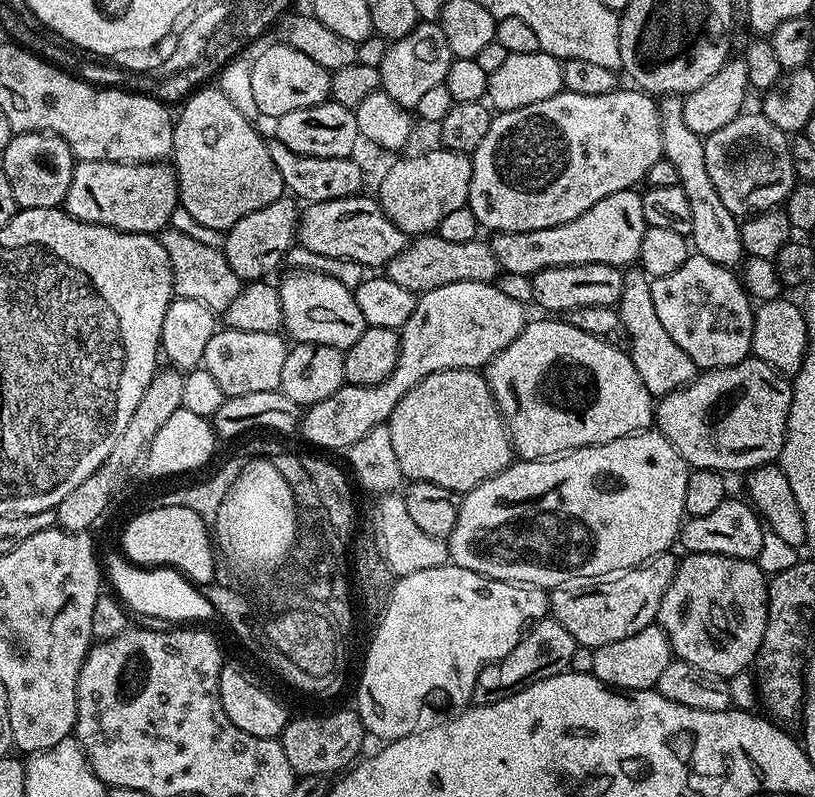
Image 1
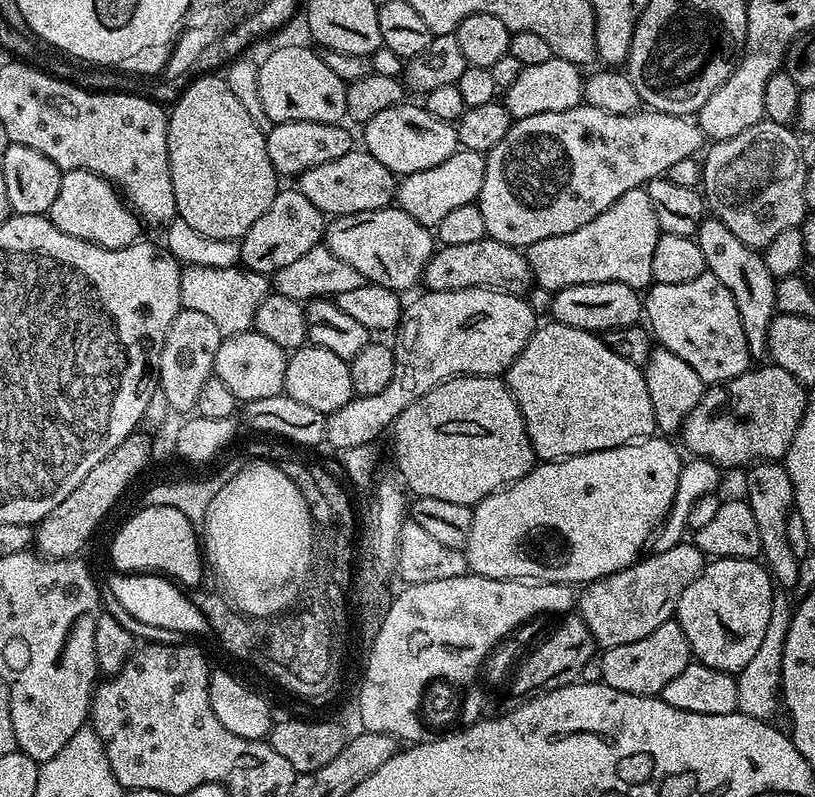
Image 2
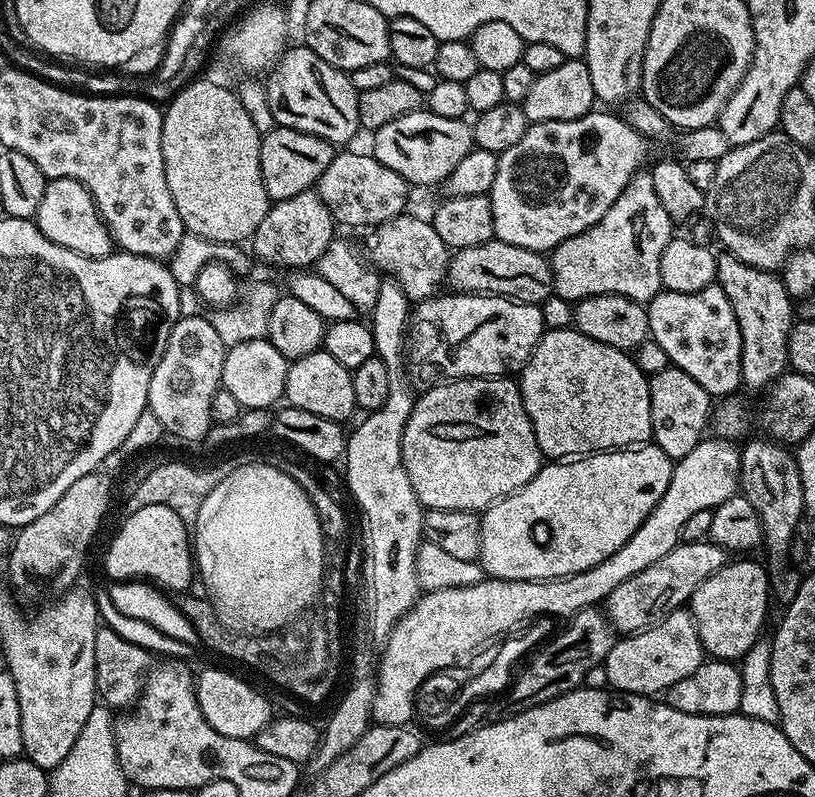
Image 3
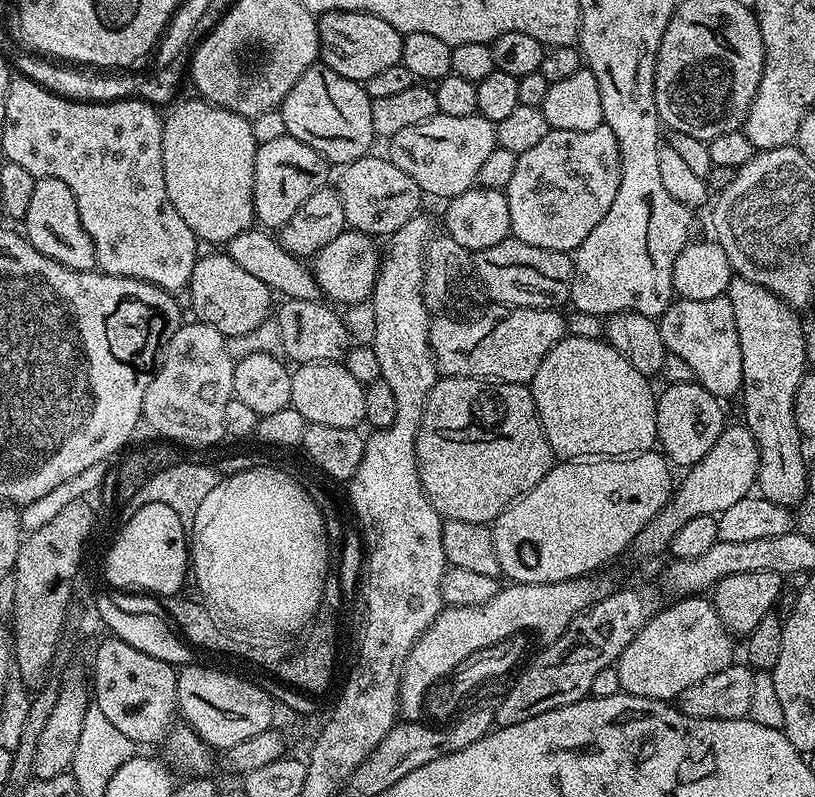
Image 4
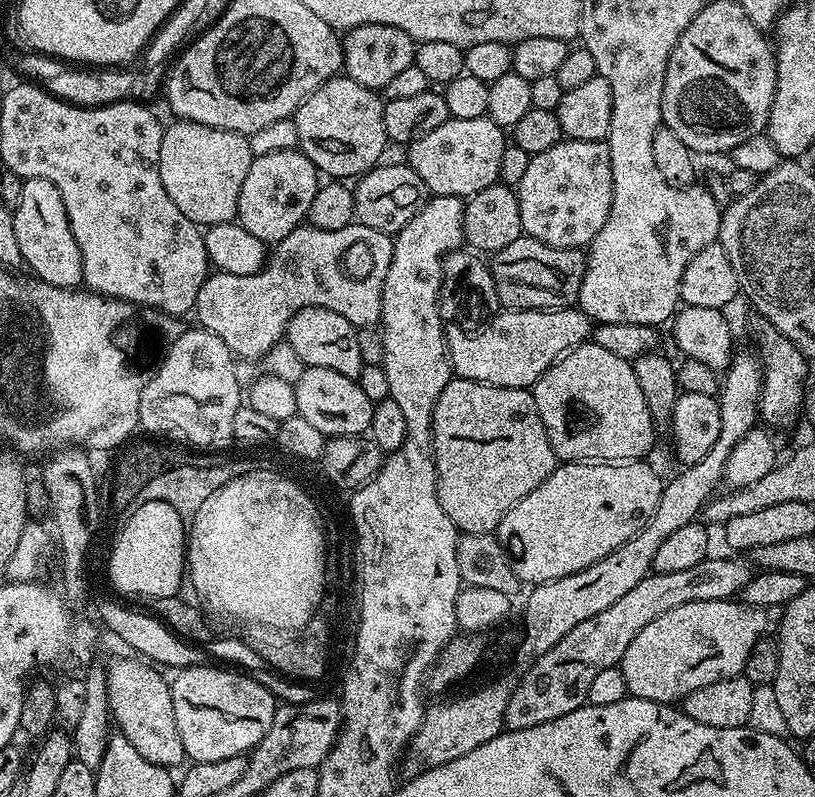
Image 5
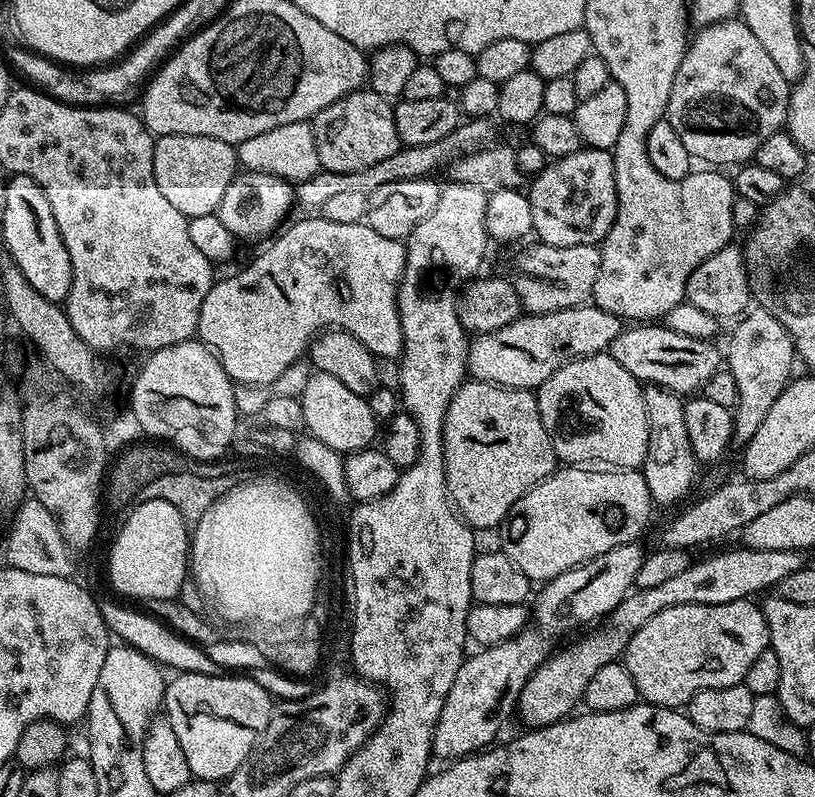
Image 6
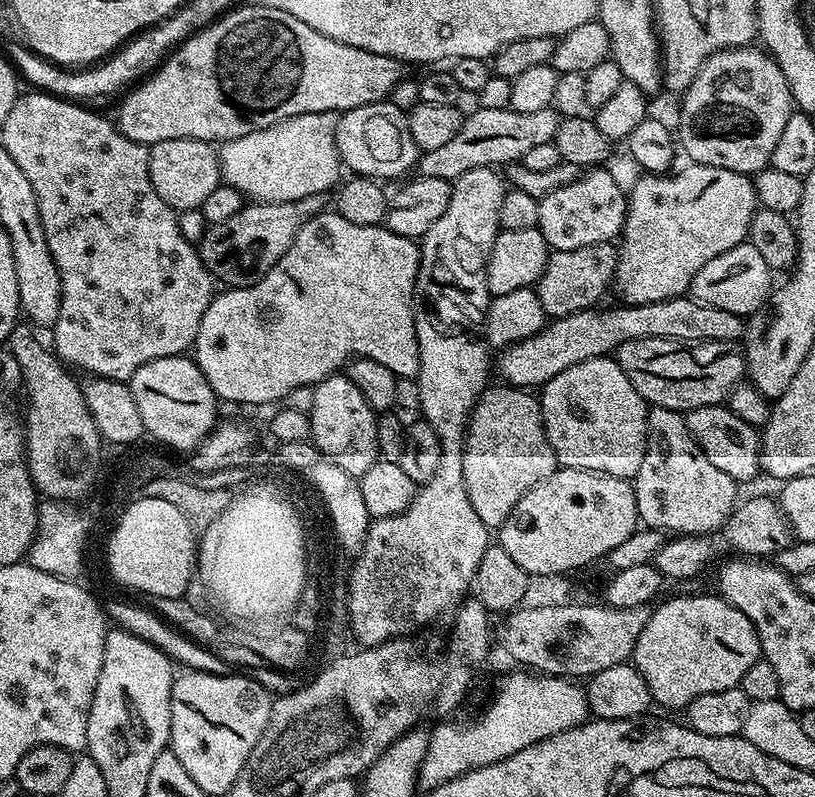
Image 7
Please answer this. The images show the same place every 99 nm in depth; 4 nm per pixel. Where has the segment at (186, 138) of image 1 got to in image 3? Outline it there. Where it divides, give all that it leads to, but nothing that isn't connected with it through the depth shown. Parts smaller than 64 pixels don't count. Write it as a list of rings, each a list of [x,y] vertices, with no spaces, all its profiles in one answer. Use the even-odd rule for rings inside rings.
[[[197,78],[188,84],[177,96],[173,96],[167,101],[163,109],[164,125],[162,126],[162,162],[166,170],[166,186],[170,186],[170,198],[174,198],[174,206],[182,218],[185,229],[189,233],[201,236],[203,239],[212,240],[214,243],[234,243],[243,245],[251,241],[252,236],[258,230],[258,222],[266,218],[270,207],[270,201],[266,194],[266,186],[262,182],[262,154],[260,153],[260,141],[262,134],[250,122],[250,114],[246,114],[246,106],[242,106],[239,95],[228,88],[223,88],[220,84],[215,84],[212,80]]]

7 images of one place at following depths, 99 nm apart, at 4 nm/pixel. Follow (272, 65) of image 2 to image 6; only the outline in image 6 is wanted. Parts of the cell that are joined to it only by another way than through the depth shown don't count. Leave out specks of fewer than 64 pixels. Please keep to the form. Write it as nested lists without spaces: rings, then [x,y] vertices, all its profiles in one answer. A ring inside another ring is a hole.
[[[371,90],[351,92],[338,102],[326,106],[314,118],[316,145],[320,166],[326,172],[353,172],[366,170],[382,158],[390,158],[402,147],[398,130],[394,130],[393,105]]]

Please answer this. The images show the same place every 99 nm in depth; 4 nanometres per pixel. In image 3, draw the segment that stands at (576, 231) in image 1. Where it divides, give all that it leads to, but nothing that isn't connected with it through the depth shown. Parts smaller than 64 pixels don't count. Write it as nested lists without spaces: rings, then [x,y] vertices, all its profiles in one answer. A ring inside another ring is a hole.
[[[641,170],[618,194],[618,202],[594,222],[582,234],[566,238],[550,253],[552,265],[552,291],[557,296],[570,301],[585,300],[591,296],[625,296],[647,305],[662,290],[662,250],[674,239],[674,221],[666,214],[662,202],[658,202],[658,193],[654,191],[654,182],[647,171]]]

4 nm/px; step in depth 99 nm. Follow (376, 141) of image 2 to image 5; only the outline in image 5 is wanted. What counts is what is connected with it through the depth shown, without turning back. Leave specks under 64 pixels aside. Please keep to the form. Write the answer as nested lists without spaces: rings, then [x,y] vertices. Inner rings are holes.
[[[487,116],[482,118],[462,118],[453,120],[449,118],[438,126],[438,130],[423,132],[417,140],[407,145],[406,163],[408,167],[426,182],[429,193],[433,196],[458,196],[467,198],[478,194],[478,190],[486,190],[486,186],[497,183],[500,180],[500,171],[504,165],[504,150],[506,147],[505,129],[488,119]]]

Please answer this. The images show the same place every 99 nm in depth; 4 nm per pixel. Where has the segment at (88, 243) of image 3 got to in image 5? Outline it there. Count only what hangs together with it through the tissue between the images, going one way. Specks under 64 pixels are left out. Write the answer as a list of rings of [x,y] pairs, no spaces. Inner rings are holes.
[[[42,178],[24,180],[18,206],[11,211],[18,247],[26,268],[32,271],[29,273],[50,286],[79,289],[84,284],[82,254],[78,250],[78,242],[74,242],[74,234],[70,230],[66,206],[62,206],[62,194],[58,194],[58,186]]]

